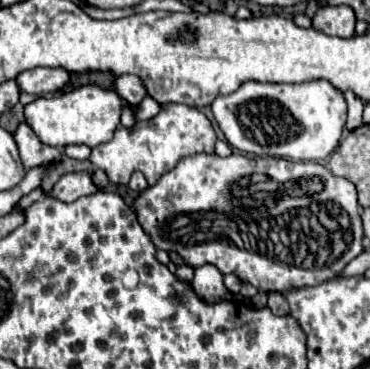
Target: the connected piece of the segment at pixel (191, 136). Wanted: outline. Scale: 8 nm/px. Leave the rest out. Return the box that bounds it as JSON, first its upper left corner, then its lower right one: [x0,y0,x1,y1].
[89,102,215,184]

